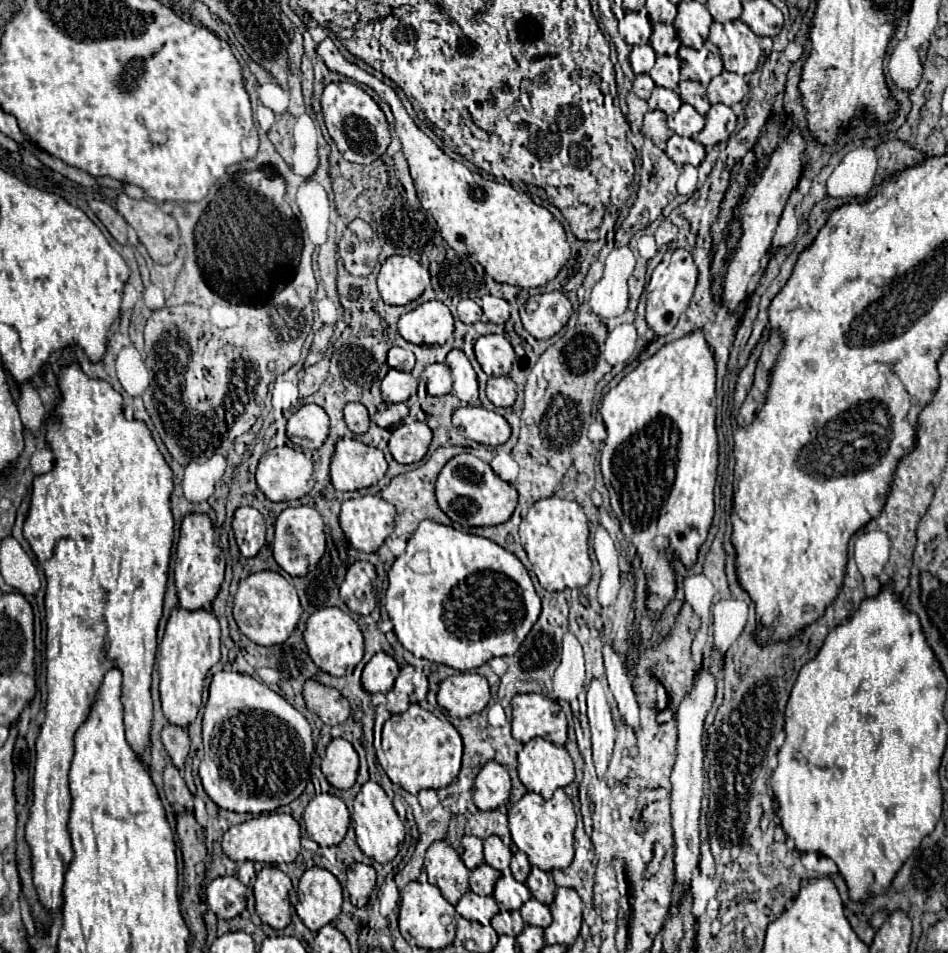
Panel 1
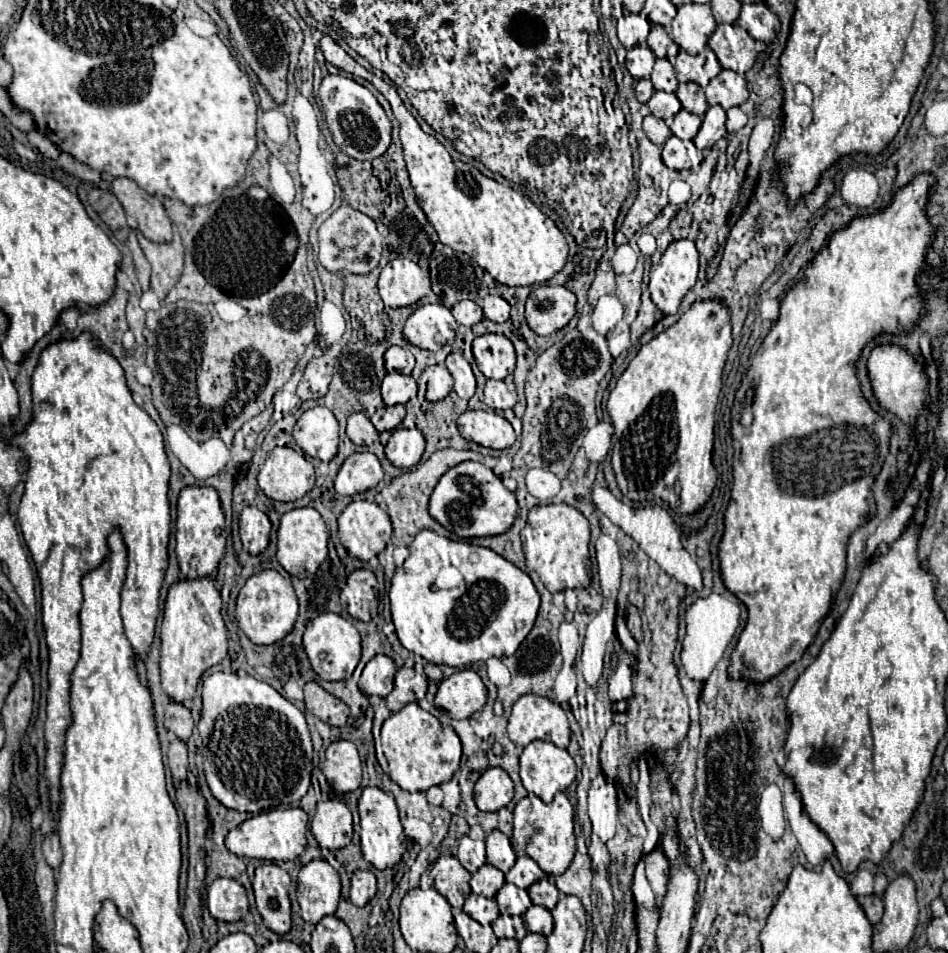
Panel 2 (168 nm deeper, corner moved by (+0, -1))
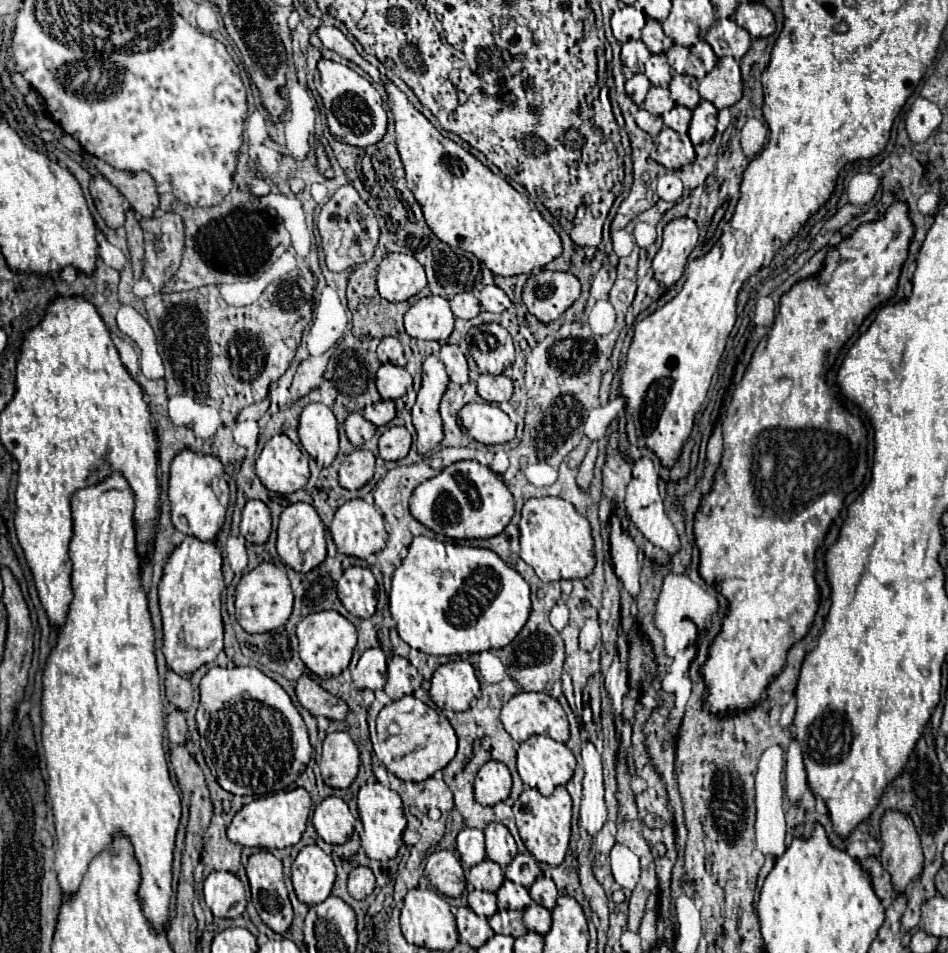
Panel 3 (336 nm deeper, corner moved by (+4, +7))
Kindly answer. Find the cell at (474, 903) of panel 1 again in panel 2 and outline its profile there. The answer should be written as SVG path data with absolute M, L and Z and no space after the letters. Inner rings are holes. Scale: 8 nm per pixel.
M470 893L470 897L464 903L464 911L476 919L480 925L490 925L498 917L498 905L494 899L480 897L476 893Z

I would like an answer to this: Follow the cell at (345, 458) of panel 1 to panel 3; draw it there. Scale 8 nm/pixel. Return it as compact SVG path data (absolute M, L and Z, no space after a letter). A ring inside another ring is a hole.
M354 449L350 455L344 457L340 465L340 485L344 489L360 489L364 487L375 473L376 458L368 449Z

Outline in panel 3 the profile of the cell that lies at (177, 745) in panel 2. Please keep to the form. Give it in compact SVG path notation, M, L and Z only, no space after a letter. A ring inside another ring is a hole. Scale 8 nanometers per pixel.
M170 711L168 721L166 721L166 731L168 731L168 739L172 747L184 745L188 729L186 729L186 719L182 711Z

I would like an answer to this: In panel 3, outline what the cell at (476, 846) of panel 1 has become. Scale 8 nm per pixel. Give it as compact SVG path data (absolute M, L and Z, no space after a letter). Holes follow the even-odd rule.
M464 827L458 833L458 847L456 851L460 853L460 859L466 867L474 867L480 861L486 859L486 851L484 851L484 833L480 829L470 829Z

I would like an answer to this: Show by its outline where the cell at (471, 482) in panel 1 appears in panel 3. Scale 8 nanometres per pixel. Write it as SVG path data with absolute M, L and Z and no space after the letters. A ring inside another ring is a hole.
M458 461L414 489L410 497L410 511L422 525L430 527L438 535L446 535L452 539L494 537L500 531L504 531L504 527L510 523L514 515L514 497L504 485L504 479L500 479L490 467L482 467L478 461Z

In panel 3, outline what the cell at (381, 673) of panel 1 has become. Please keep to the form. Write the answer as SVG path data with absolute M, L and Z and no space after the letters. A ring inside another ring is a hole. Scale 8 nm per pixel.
M368 649L362 653L356 668L351 672L358 689L382 689L386 683L386 655L382 649Z

